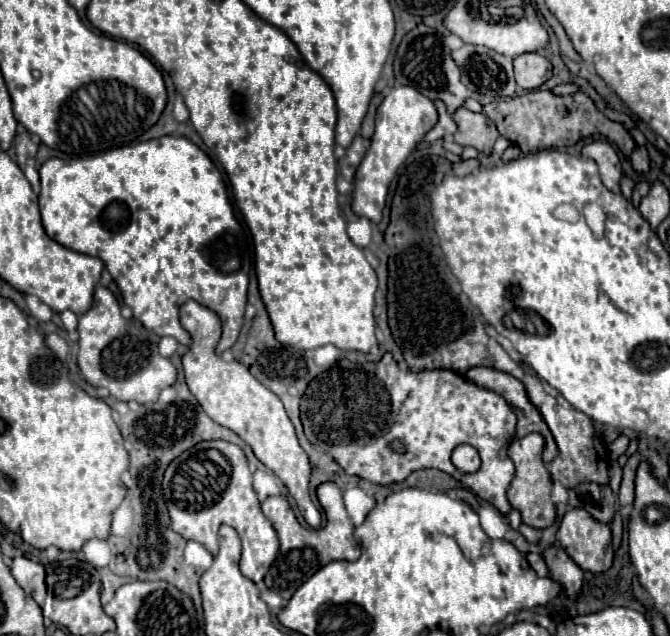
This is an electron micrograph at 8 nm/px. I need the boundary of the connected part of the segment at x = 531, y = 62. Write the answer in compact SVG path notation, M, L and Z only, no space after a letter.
M538 52L522 54L514 60L514 74L516 74L516 84L520 88L534 90L540 88L552 76L552 64Z

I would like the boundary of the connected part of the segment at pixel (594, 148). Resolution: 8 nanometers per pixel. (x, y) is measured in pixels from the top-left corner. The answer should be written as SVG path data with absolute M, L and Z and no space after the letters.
M594 140L582 148L582 156L592 158L598 164L600 178L606 188L610 188L612 192L620 192L618 182L622 176L622 164L620 164L620 158L610 142Z

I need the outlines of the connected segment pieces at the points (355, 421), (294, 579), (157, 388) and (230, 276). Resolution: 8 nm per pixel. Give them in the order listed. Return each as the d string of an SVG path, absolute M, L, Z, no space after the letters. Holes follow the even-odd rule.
M384 354L384 358L376 364L352 364L348 360L338 362L330 370L316 376L310 386L306 388L300 404L300 418L304 424L306 438L320 446L324 452L334 456L334 460L354 476L360 476L372 484L390 486L396 482L404 482L412 472L422 468L436 468L450 476L454 476L458 482L462 482L466 488L470 488L476 496L496 506L504 516L512 510L510 502L506 500L506 490L514 478L514 462L508 456L508 444L514 438L516 432L516 414L506 404L502 396L496 392L490 392L486 388L480 388L472 384L470 380L464 380L462 376L454 374L452 370L426 370L422 374L414 374L410 370L402 372L398 364L394 362L392 354ZM392 440L402 440L408 448L408 452L398 454L390 450ZM458 444L472 444L482 458L482 466L474 474L462 474L458 472L452 462L450 454Z
M332 482L320 484L318 500L326 512L326 526L318 528L318 530L302 528L290 508L290 504L282 496L276 496L276 498L270 496L262 502L262 512L272 522L274 530L278 532L278 538L280 538L280 552L278 552L276 560L272 562L268 574L264 576L264 584L268 590L276 592L284 600L290 600L292 594L296 592L296 588L300 588L300 584L304 584L304 580L308 580L312 574L316 574L324 564L328 564L332 560L354 562L360 558L360 546L354 538L354 524L350 522L348 512L344 508L342 490Z
M104 286L96 288L92 308L78 316L78 334L78 366L86 382L108 388L110 394L122 402L156 402L160 392L176 382L174 364L158 354L158 346L154 342L132 342L128 322L120 314L120 304L116 296Z
M162 136L162 138L156 138L156 140L130 143L120 146L120 148L112 148L108 152L82 156L82 158L76 158L76 160L70 160L70 162L60 160L60 158L52 158L52 160L42 164L40 180L42 180L40 212L42 212L42 224L48 232L48 236L52 240L56 240L58 244L70 248L70 250L100 258L106 264L112 278L116 280L116 284L122 292L124 304L132 308L134 318L140 320L148 330L156 332L158 336L174 336L180 344L190 344L190 334L180 326L178 310L186 300L196 300L196 302L208 306L210 310L214 310L222 320L222 338L220 338L220 344L216 346L216 352L222 354L224 350L228 350L236 342L240 328L242 328L242 322L244 322L248 278L250 278L250 270L252 270L252 262L254 262L252 260L254 258L254 246L252 246L250 234L246 232L246 228L242 228L242 224L234 216L234 208L232 208L232 202L228 198L228 188L226 188L222 172L214 166L214 162L208 158L208 154L202 152L194 142L190 142L188 138L180 138L180 136ZM112 204L116 204L116 212L110 208Z

